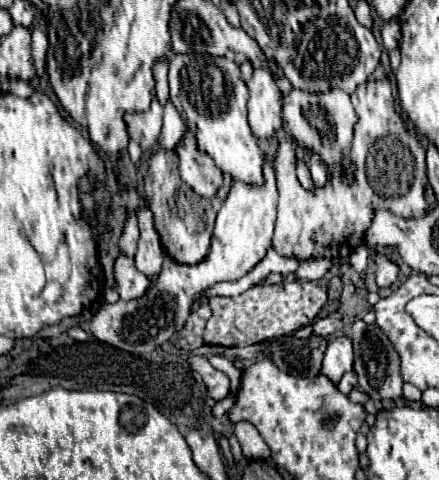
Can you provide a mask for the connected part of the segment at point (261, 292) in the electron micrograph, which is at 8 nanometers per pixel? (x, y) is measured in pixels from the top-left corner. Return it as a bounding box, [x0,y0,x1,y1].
[204,280,327,346]

